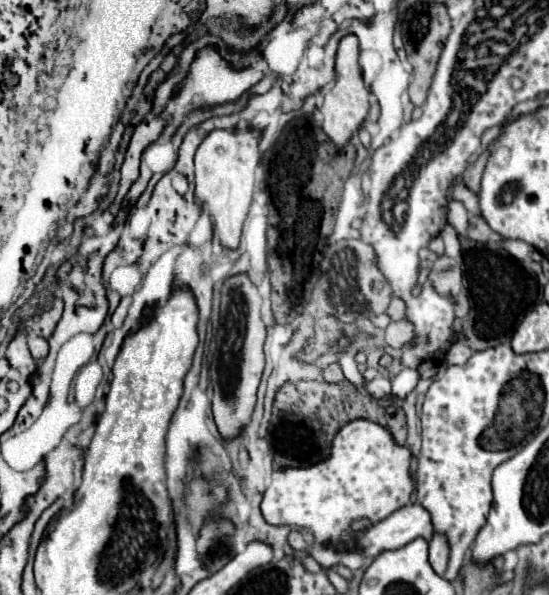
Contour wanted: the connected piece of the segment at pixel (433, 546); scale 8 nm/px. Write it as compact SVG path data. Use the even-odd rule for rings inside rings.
M434 534L430 540L430 564L432 568L442 576L448 566L448 556L450 556L450 544L446 542L444 534Z

